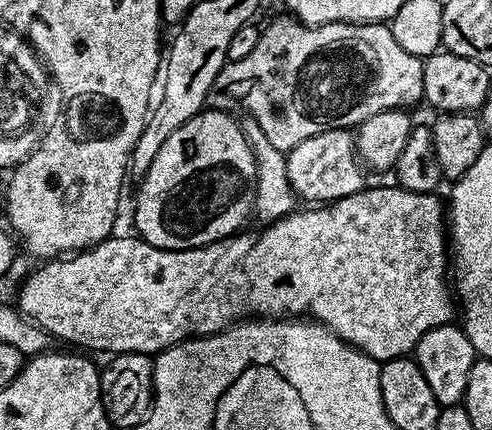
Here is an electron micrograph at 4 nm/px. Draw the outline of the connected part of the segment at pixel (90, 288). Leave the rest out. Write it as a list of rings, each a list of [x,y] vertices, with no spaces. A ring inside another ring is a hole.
[[[367,186],[361,192],[345,196],[343,200],[335,200],[325,206],[310,206],[307,212],[296,210],[288,216],[275,219],[264,232],[253,240],[250,236],[235,234],[224,240],[217,240],[206,244],[203,248],[189,248],[188,250],[168,250],[154,248],[148,241],[137,235],[111,235],[108,240],[101,240],[94,247],[67,255],[65,258],[55,258],[49,262],[39,263],[38,269],[27,278],[18,292],[16,308],[27,319],[34,321],[51,337],[59,336],[67,340],[67,345],[77,346],[82,350],[94,352],[145,353],[157,354],[170,348],[173,344],[180,344],[184,340],[195,336],[212,336],[216,332],[223,332],[231,324],[243,318],[313,318],[323,324],[329,332],[334,332],[346,344],[359,348],[379,362],[395,360],[397,356],[410,356],[414,347],[428,334],[428,330],[436,330],[436,326],[451,323],[456,316],[456,300],[452,295],[452,288],[446,285],[448,280],[448,232],[442,221],[442,204],[437,195],[429,192],[410,192],[401,186],[394,188],[373,188]]]

